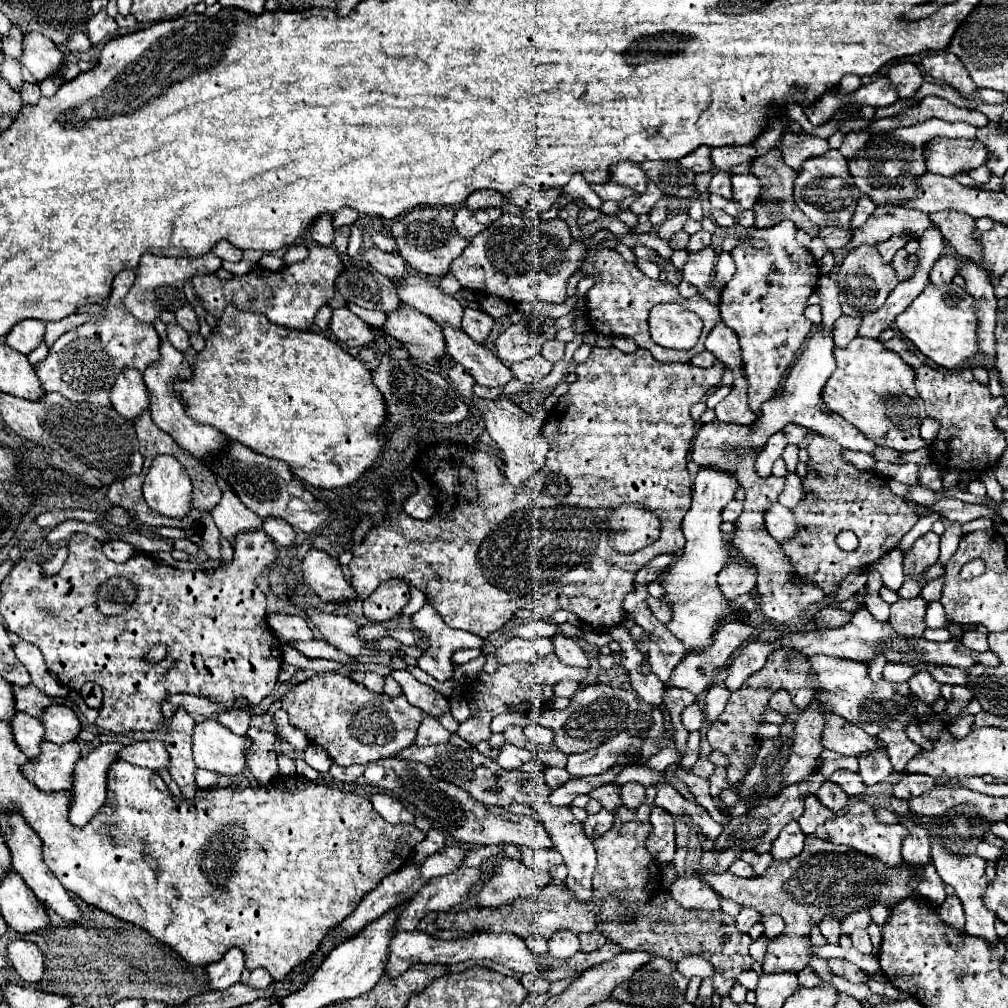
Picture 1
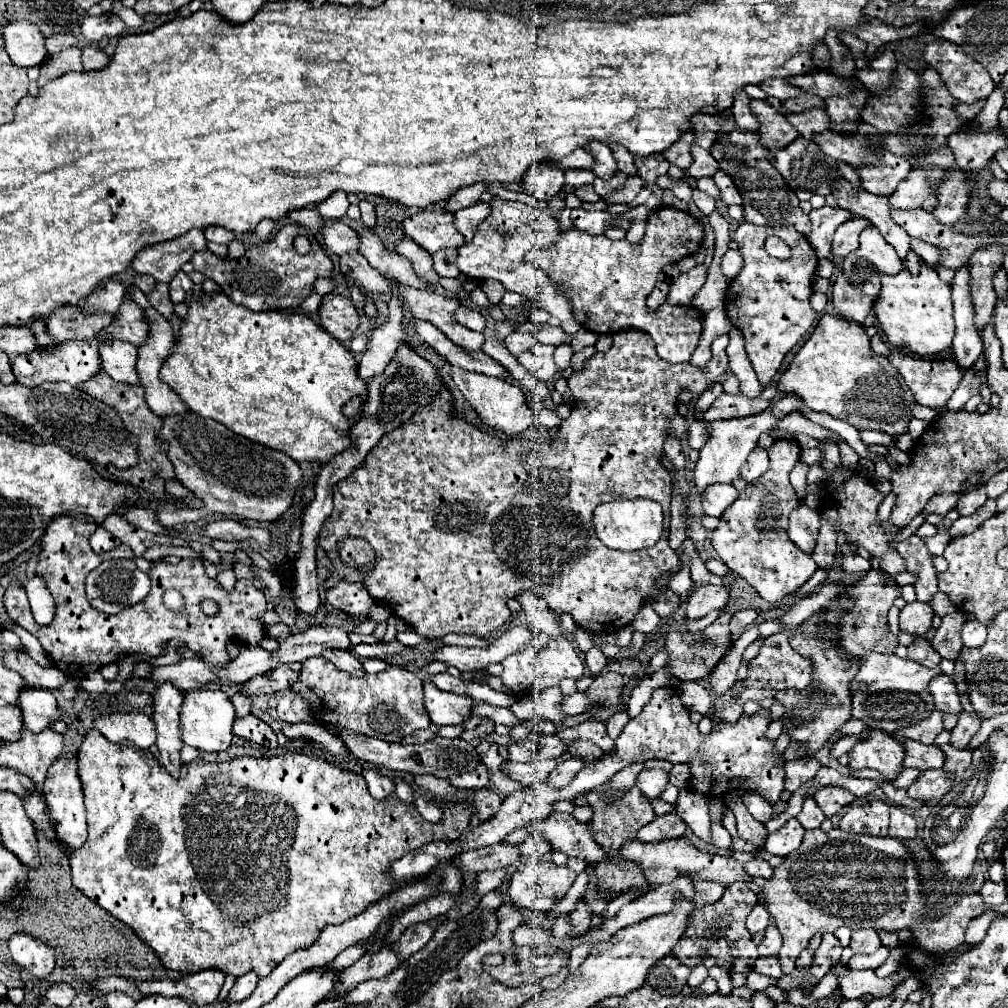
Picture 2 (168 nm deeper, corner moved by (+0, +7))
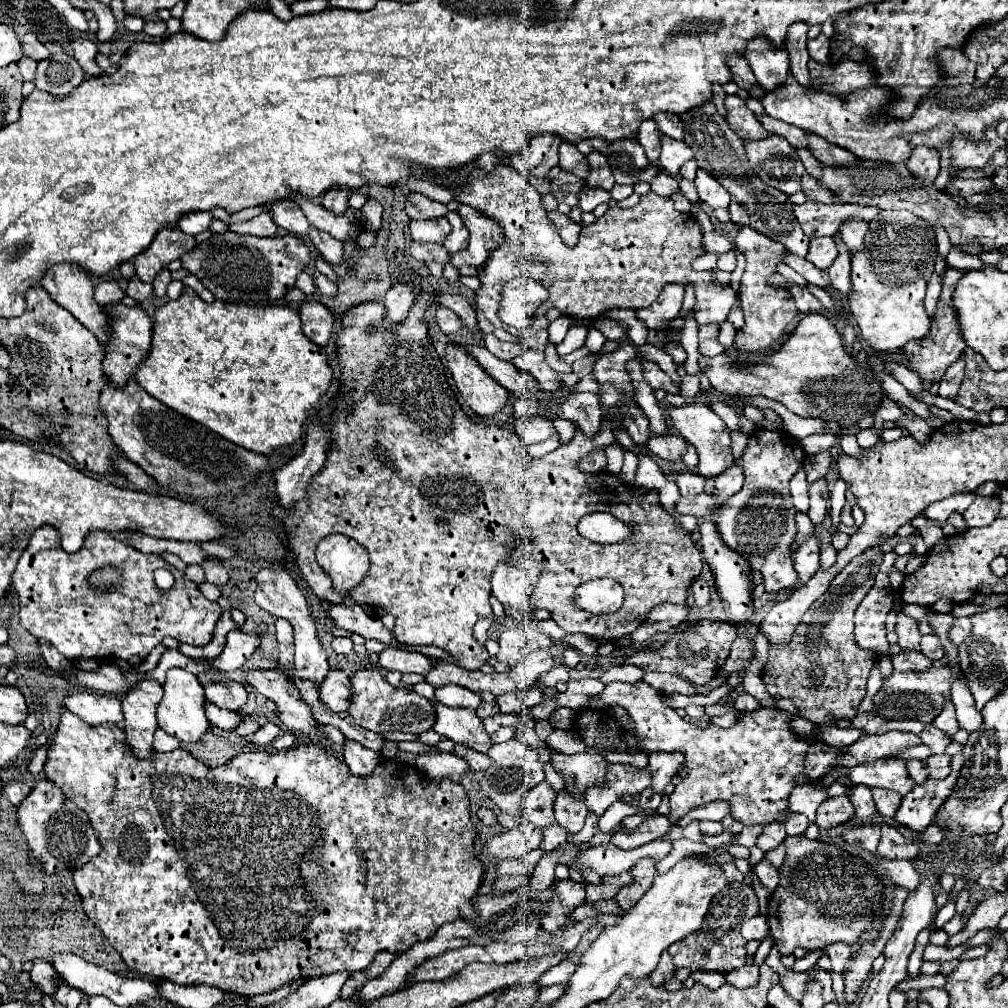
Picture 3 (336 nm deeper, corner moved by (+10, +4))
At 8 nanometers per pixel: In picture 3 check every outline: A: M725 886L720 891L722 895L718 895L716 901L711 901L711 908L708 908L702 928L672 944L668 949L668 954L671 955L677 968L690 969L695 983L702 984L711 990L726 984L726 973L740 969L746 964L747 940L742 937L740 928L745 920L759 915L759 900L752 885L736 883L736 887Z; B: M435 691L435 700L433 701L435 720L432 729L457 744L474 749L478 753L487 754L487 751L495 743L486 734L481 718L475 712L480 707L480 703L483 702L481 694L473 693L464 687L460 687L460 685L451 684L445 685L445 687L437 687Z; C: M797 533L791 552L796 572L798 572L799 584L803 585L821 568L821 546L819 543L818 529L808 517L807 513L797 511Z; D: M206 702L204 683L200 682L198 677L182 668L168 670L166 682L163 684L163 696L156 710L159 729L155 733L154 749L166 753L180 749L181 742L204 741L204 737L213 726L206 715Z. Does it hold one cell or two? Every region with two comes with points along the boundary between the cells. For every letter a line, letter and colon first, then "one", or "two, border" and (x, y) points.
A: two, border (692, 972), (694, 970), (711, 970), (724, 974)
B: two, border (435, 700), (449, 706), (471, 708), (474, 711)
C: two, border (817, 534), (808, 534), (792, 553)
D: two, border (159, 729), (162, 728), (180, 742)

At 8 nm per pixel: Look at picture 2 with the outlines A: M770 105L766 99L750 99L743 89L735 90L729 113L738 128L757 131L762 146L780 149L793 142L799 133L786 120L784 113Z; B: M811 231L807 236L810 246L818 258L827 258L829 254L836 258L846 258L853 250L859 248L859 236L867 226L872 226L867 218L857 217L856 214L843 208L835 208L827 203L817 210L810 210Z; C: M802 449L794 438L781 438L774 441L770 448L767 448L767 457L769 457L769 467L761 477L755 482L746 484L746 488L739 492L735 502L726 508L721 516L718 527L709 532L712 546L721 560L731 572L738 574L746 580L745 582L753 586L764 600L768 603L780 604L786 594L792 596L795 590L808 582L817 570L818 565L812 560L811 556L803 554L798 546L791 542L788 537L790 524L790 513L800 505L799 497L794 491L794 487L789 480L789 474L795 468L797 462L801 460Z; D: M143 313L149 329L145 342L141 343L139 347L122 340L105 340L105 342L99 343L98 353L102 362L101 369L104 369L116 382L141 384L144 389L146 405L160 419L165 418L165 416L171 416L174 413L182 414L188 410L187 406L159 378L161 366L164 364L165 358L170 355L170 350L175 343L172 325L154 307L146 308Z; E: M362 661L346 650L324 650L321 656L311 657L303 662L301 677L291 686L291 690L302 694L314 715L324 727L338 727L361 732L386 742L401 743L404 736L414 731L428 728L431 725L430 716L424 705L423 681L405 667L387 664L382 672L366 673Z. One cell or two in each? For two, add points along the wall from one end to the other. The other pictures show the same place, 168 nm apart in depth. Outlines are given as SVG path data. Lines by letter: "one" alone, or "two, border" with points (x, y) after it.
A: two, border (751, 99), (749, 109), (757, 119), (757, 131)
B: two, border (856, 217), (844, 221), (833, 232), (830, 253)
C: one
D: two, border (137, 347), (135, 369), (139, 382)
E: two, border (321, 654), (342, 671), (354, 675), (366, 674)

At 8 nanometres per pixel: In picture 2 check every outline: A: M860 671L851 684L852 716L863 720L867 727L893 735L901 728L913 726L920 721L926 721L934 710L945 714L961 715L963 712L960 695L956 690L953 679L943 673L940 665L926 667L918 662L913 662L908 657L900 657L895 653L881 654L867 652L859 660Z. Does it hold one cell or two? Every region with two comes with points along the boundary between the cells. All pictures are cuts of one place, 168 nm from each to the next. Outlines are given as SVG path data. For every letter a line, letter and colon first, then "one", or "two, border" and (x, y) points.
A: two, border (942, 673), (928, 684), (929, 691), (934, 699), (935, 709)

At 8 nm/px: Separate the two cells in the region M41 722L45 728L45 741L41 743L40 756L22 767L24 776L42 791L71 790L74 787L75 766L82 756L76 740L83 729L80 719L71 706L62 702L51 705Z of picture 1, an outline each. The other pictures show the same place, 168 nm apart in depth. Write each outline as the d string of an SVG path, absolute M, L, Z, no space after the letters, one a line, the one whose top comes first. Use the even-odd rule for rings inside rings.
M53 704L41 719L45 728L44 739L56 745L76 740L83 729L78 715L67 704Z
M77 740L64 745L43 741L40 756L22 767L24 776L42 791L71 790L74 787L75 766L81 761Z

